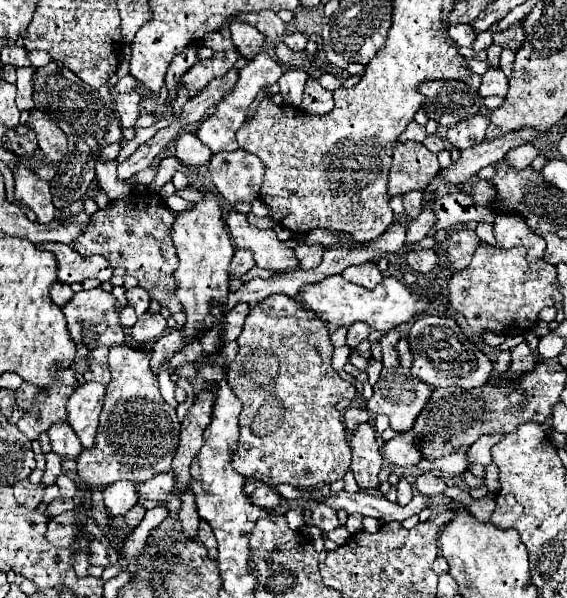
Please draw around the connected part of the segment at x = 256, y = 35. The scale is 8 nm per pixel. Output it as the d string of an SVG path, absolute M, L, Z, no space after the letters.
M234 21L230 25L230 31L232 31L232 41L234 45L238 47L238 51L246 57L246 59L252 59L260 49L262 49L262 43L264 43L264 35L248 25L248 23L242 23L242 21Z

